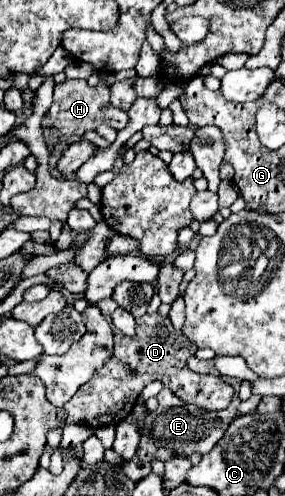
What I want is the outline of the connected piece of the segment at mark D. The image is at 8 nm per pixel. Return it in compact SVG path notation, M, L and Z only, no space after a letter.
M145 314L137 320L137 336L125 336L121 332L115 334L115 348L111 360L95 370L93 378L77 390L77 394L63 406L67 412L67 422L73 424L87 424L93 428L99 426L115 426L121 422L121 418L127 418L135 406L135 400L139 398L141 390L153 382L163 382L165 388L169 388L177 398L181 398L187 404L195 404L201 410L213 412L223 410L229 406L233 388L223 382L217 376L203 376L195 374L187 368L187 358L197 352L197 346L185 338L183 332L175 330L171 320L165 316Z

